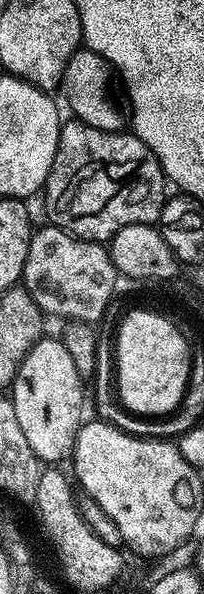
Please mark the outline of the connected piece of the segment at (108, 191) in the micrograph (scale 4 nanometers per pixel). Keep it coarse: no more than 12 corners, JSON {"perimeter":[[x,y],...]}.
{"perimeter":[[73,117],[46,178],[51,224],[105,244],[168,198],[137,135]]}

